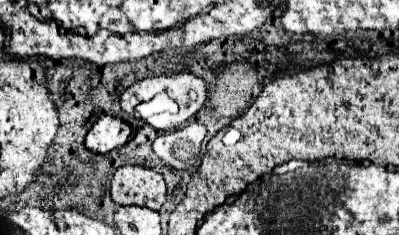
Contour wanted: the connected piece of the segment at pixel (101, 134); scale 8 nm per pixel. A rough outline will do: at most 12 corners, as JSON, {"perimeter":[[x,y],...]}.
{"perimeter":[[104,115],[88,131],[86,147],[106,155],[134,137],[128,123]]}

